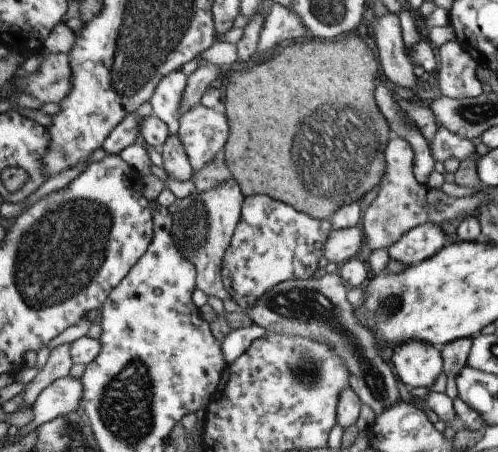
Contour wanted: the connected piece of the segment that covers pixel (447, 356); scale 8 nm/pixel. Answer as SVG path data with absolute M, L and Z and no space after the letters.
M464 337L452 342L447 342L439 348L443 362L442 371L446 375L445 393L451 400L457 395L455 376L458 374L458 371L467 364L467 356L472 341L470 337Z

